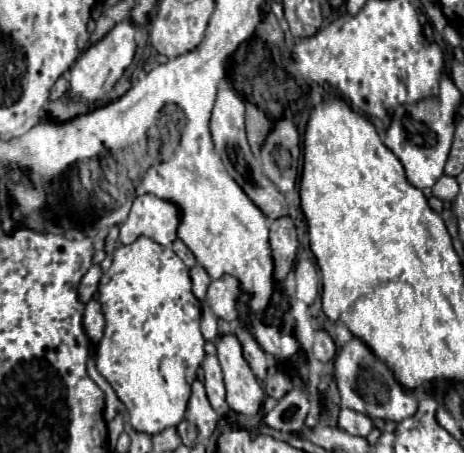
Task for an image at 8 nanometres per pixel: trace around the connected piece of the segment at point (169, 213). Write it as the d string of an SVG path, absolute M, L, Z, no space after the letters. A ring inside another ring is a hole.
M153 195L135 197L135 201L133 201L133 215L135 215L135 217L141 217L141 221L143 221L147 227L153 229L153 237L155 237L157 241L163 241L163 237L173 235L175 229L177 229L177 223L179 223L179 219L175 219L177 207L175 207L173 203L167 203L167 201L157 199L157 197L153 197Z

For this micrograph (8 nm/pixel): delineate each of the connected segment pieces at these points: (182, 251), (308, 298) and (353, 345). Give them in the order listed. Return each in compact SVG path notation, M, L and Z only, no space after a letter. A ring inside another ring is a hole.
M175 239L173 241L173 251L183 259L183 263L187 265L187 267L195 267L197 265L197 261L195 261L195 257L193 257L193 253L179 241L179 239Z
M299 261L297 269L295 269L295 283L297 283L295 297L299 301L311 305L315 301L315 297L319 295L319 283L321 283L317 269L307 261Z
M353 337L343 345L335 357L335 381L341 395L341 405L363 413L371 421L403 421L417 411L417 397L411 389L403 387L391 367L379 359L361 339Z

